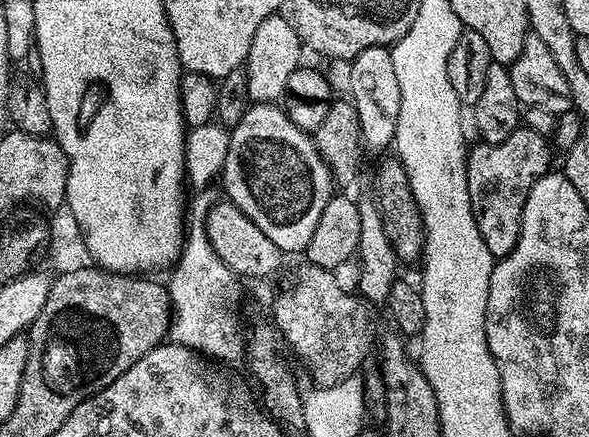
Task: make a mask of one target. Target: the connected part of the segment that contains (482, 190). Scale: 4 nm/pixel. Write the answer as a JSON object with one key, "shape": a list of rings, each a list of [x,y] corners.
{"shape":[[[523,126],[516,128],[514,134],[501,144],[476,142],[473,148],[471,145],[466,170],[470,206],[474,210],[474,222],[478,222],[478,234],[494,258],[514,250],[526,198],[534,182],[538,182],[538,178],[545,176],[553,167],[551,151],[553,149],[546,137]]]}

